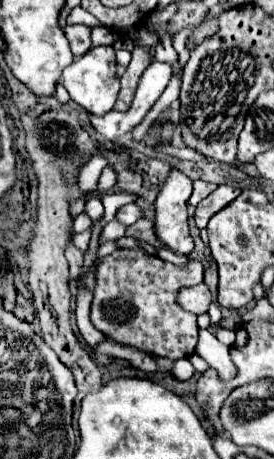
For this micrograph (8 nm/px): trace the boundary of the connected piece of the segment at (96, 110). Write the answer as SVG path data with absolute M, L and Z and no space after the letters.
M95 46L85 56L77 58L71 66L63 70L61 84L69 92L73 102L81 102L81 106L97 116L107 114L113 110L113 104L119 96L119 78L117 78L117 62L115 62L115 48L113 46Z

